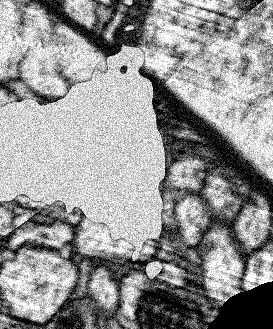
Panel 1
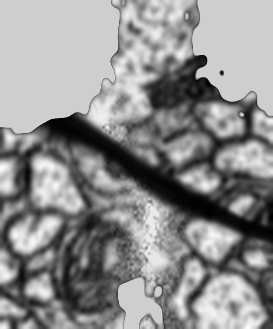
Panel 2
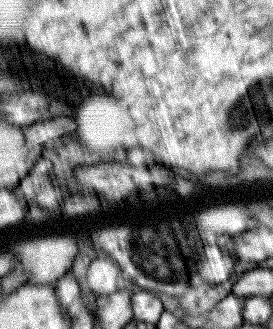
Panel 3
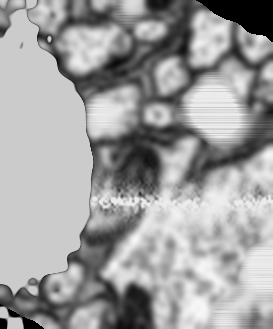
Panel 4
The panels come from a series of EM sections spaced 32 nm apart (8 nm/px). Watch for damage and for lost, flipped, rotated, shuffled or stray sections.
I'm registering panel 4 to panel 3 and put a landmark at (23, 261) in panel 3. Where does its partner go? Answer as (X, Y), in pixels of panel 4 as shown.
(89, 30)

